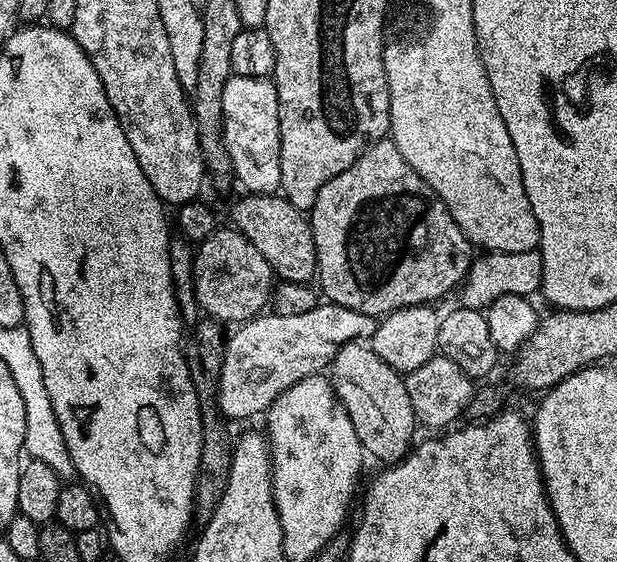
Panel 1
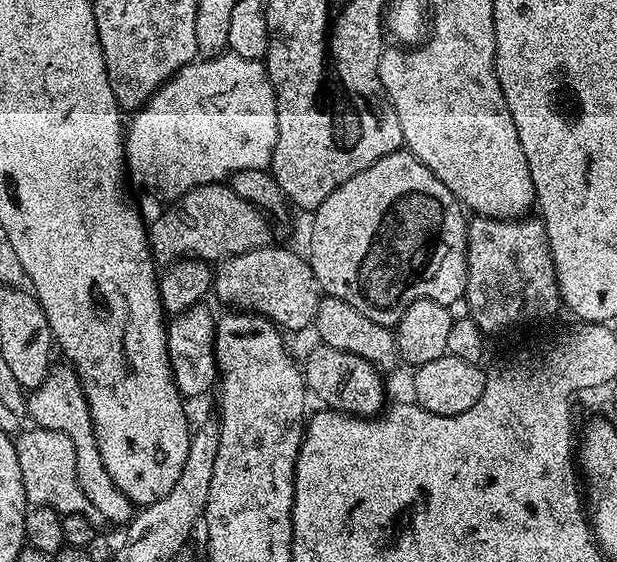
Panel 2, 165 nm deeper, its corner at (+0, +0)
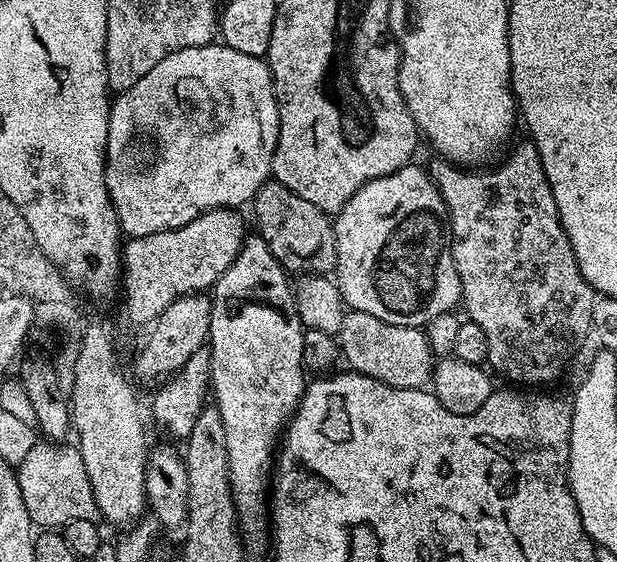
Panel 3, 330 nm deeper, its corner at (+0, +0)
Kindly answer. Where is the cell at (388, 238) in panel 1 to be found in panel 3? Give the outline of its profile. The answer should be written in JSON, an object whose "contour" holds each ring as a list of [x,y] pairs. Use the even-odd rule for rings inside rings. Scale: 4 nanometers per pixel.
{"contour":[[[410,162],[406,167],[394,170],[394,174],[386,174],[382,178],[374,178],[370,182],[366,182],[366,186],[358,189],[350,198],[350,202],[346,202],[346,206],[342,206],[339,212],[335,213],[332,229],[336,235],[334,279],[336,285],[340,287],[340,297],[349,309],[365,311],[366,314],[372,314],[383,322],[392,323],[394,326],[423,329],[434,318],[438,318],[443,312],[453,311],[461,303],[460,279],[452,257],[452,229],[448,222],[448,207],[438,186],[432,181],[431,175],[425,169],[423,172],[416,162]]]}

